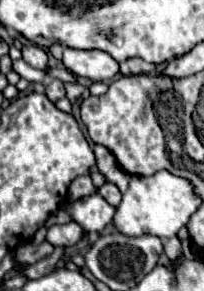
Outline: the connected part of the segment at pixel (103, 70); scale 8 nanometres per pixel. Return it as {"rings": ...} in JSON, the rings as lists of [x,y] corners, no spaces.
{"rings":[[[65,48],[63,64],[75,76],[89,78],[91,82],[109,82],[119,74],[119,64],[101,50]]]}

